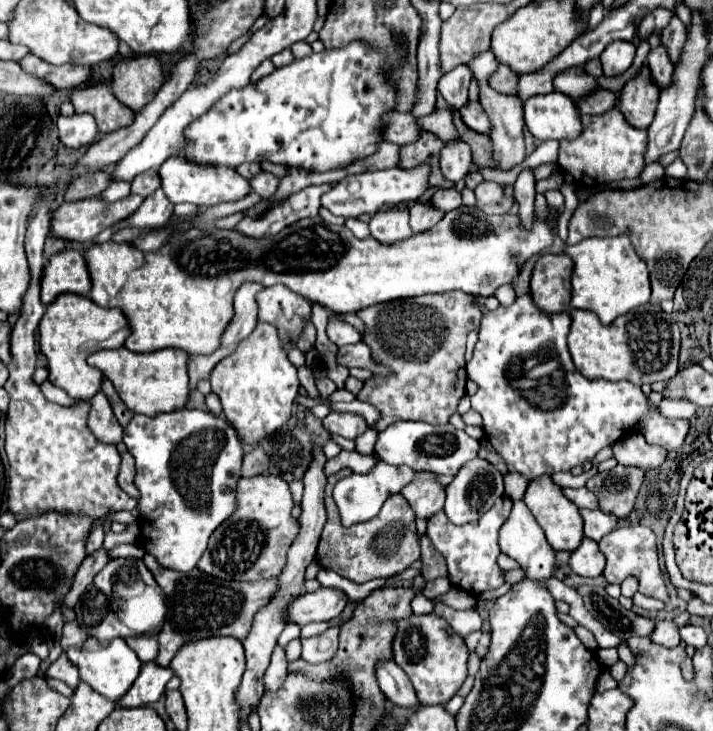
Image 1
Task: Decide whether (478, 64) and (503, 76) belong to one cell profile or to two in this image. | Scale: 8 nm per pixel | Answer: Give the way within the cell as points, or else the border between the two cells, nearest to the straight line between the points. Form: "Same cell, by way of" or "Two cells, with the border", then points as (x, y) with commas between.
Two cells, with the border (486, 79), (492, 73), (494, 73), (495, 68), (498, 68), (499, 63)

